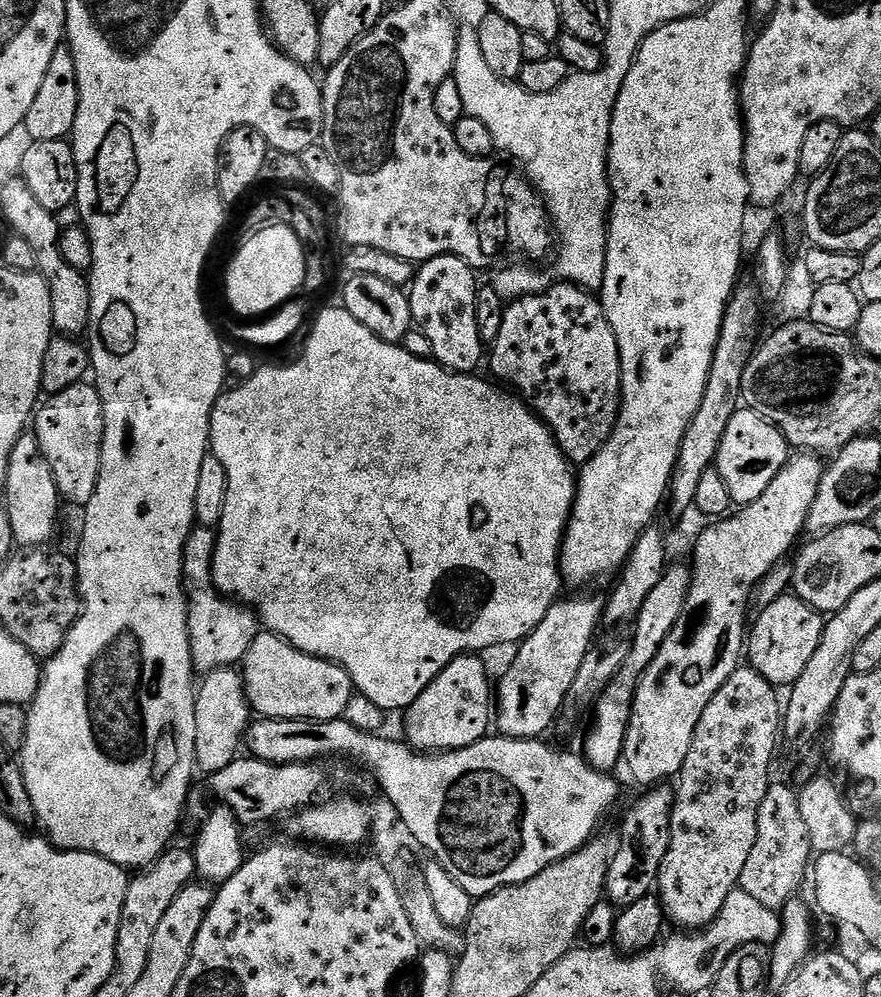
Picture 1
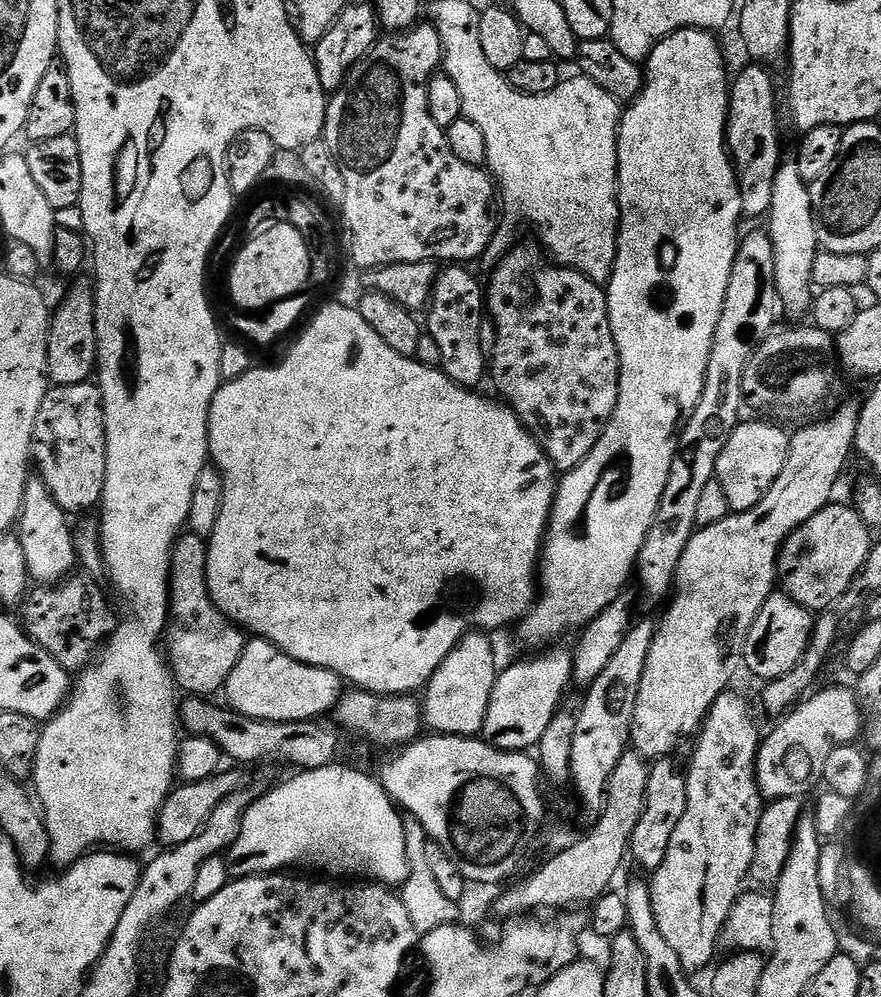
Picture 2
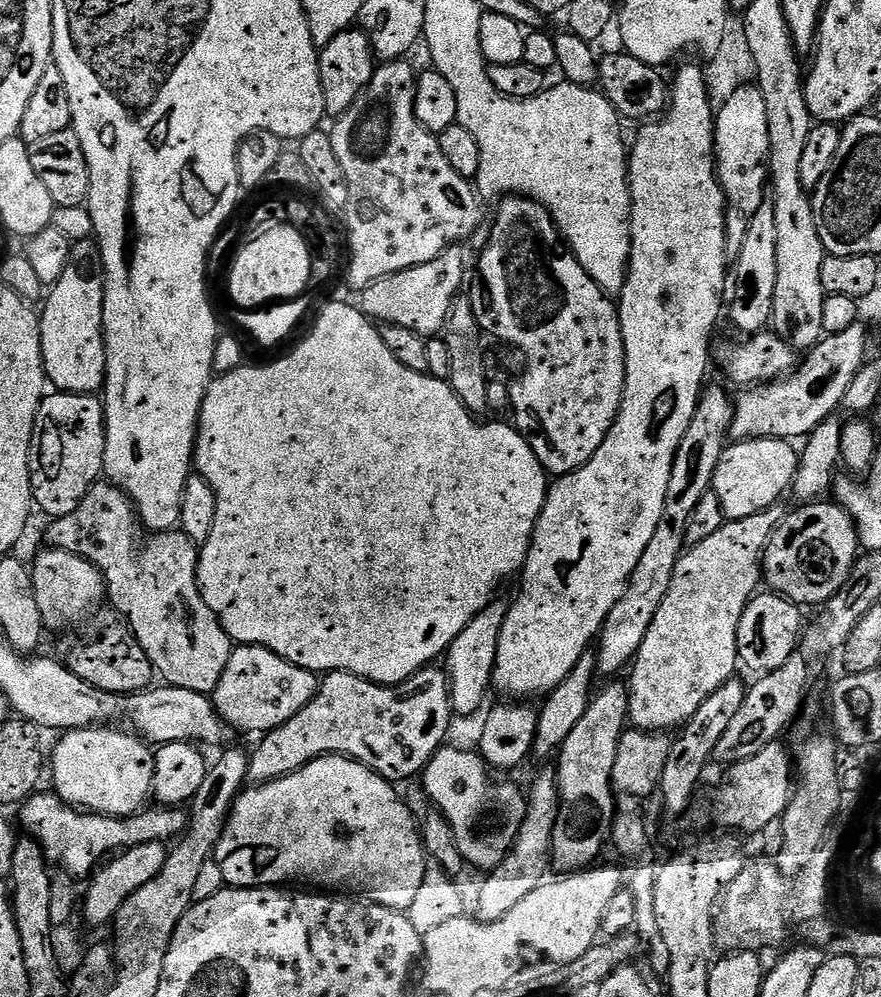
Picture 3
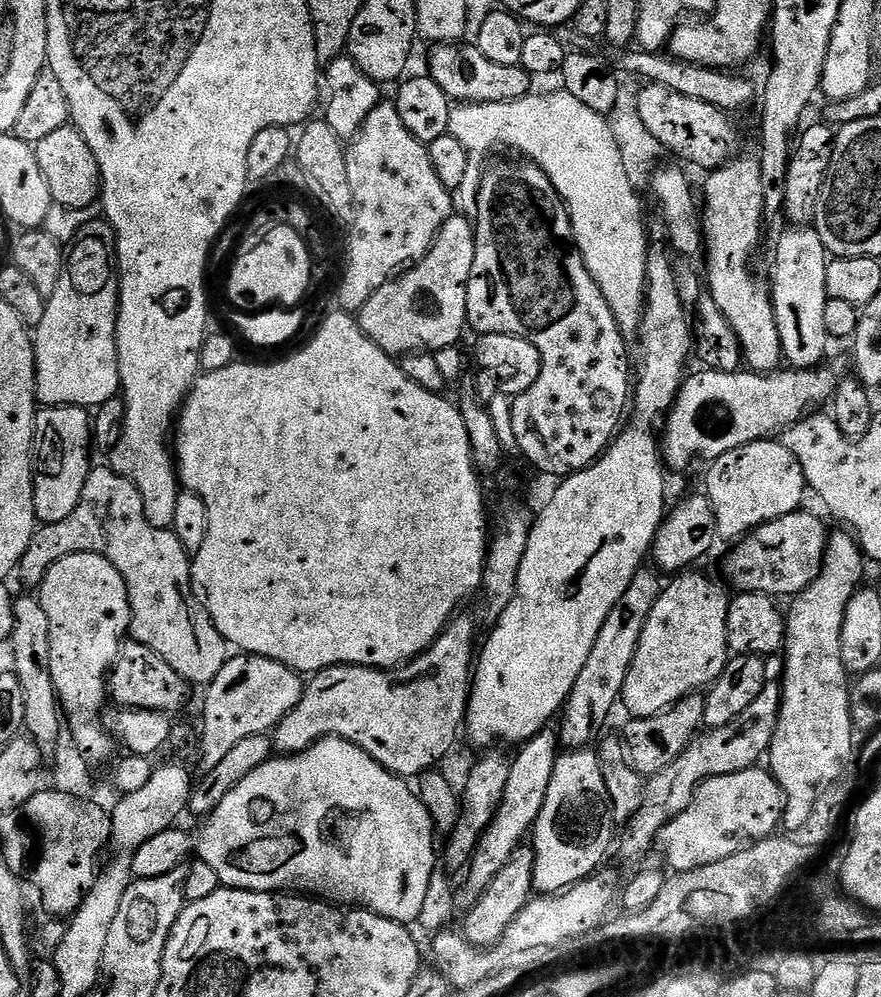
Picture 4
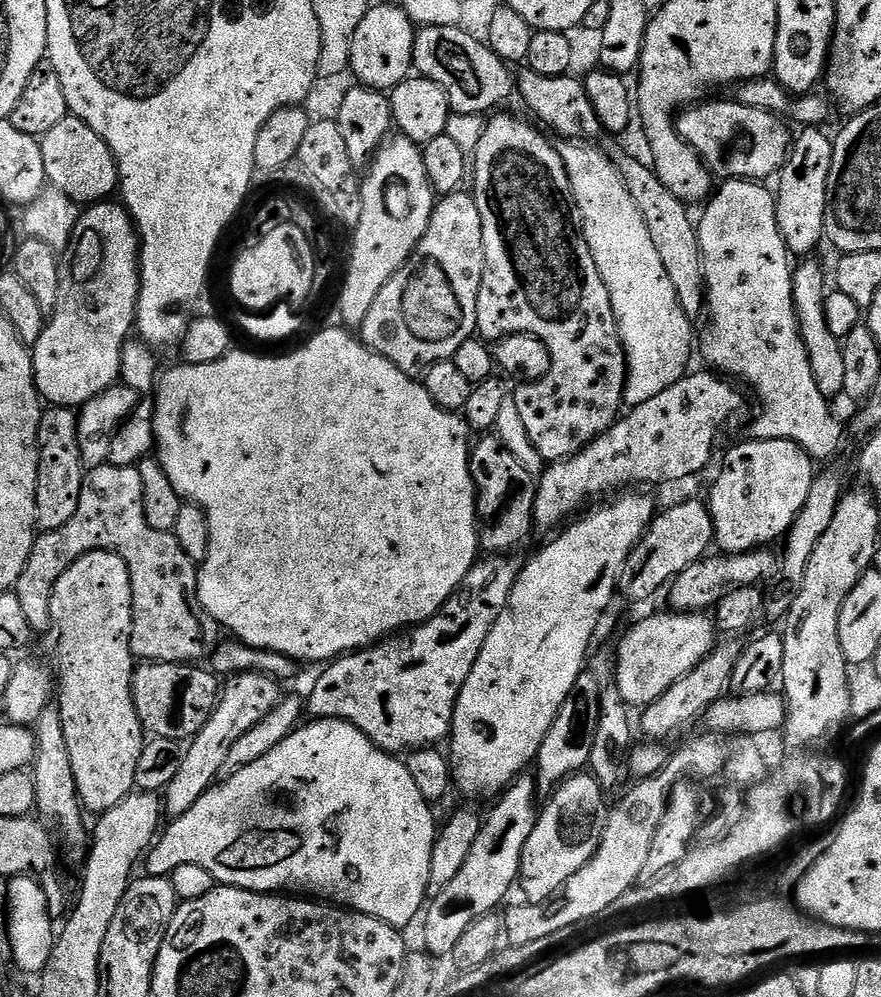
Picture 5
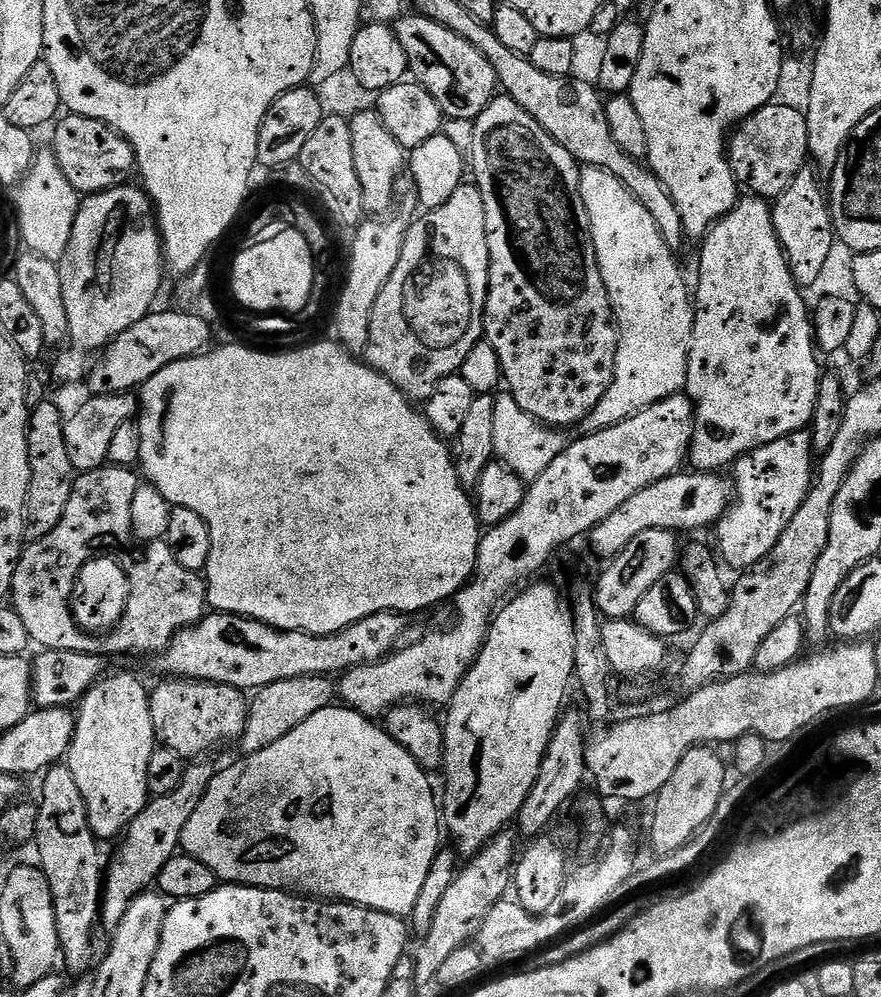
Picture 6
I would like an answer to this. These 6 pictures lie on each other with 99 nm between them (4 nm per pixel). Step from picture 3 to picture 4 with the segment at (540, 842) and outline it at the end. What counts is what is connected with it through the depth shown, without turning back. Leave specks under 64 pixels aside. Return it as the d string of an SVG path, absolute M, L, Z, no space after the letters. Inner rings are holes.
M530 846L516 848L506 866L498 870L494 882L490 882L488 889L475 897L476 905L465 914L464 928L462 927L464 939L469 940L475 948L485 950L499 944L510 922L514 922L514 918L528 905L528 901L533 899L533 882L534 850Z

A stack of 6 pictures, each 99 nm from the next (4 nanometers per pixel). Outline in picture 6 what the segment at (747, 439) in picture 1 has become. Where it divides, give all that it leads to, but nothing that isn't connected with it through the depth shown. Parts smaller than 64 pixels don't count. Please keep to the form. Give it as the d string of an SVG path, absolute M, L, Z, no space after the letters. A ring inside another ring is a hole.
M811 431L795 432L786 438L778 438L761 448L755 448L753 452L747 452L741 456L734 465L736 471L736 482L734 481L734 499L730 507L718 524L715 525L716 544L718 556L725 565L729 564L732 568L747 570L757 564L782 538L782 530L790 526L790 518L798 514L798 506L808 497L808 489L814 483L814 449L812 446Z

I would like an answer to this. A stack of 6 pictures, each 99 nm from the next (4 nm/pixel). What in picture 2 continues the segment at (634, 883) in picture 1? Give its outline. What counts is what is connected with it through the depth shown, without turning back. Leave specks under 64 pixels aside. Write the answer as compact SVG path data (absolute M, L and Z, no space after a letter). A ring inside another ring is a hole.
M673 754L670 756L661 756L659 760L655 761L649 767L648 773L650 774L650 782L648 783L648 786L646 788L646 806L642 810L642 818L638 822L638 826L634 826L634 834L632 835L632 842L630 845L630 856L631 859L636 859L638 863L641 864L642 867L645 868L646 872L648 874L651 874L656 871L656 868L658 866L662 866L662 858L666 858L666 850L670 850L670 837L673 836L675 828L678 826L678 822L682 818L682 814L686 814L686 782L688 778L688 766L687 763L682 759L679 760L679 755Z

